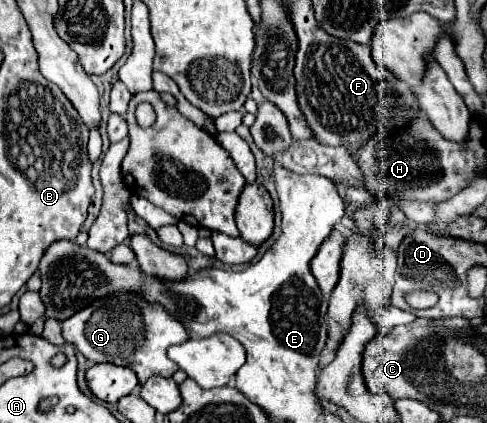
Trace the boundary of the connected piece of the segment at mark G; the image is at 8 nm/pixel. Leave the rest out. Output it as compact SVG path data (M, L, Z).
M115 291L95 299L91 305L63 321L63 337L93 363L113 363L129 367L143 385L151 375L171 377L179 367L167 357L167 347L189 341L181 321L171 317L161 305L147 301L135 291Z

